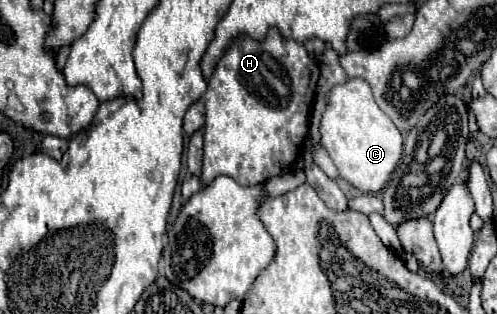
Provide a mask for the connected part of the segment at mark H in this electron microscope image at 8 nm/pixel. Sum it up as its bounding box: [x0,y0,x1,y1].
[201,28,319,186]

